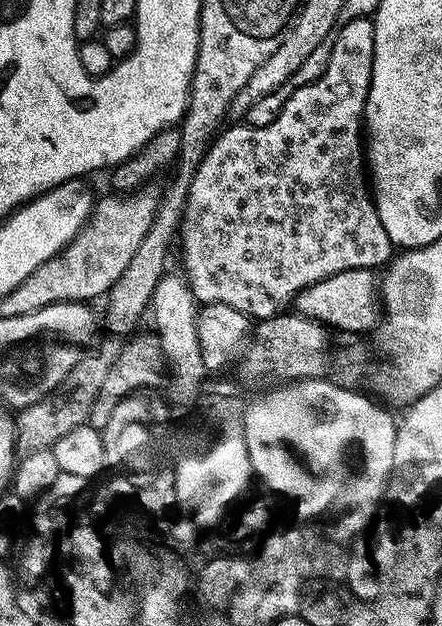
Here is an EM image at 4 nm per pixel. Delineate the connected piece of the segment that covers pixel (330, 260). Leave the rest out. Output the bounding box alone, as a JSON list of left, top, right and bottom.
[180,17,396,319]

